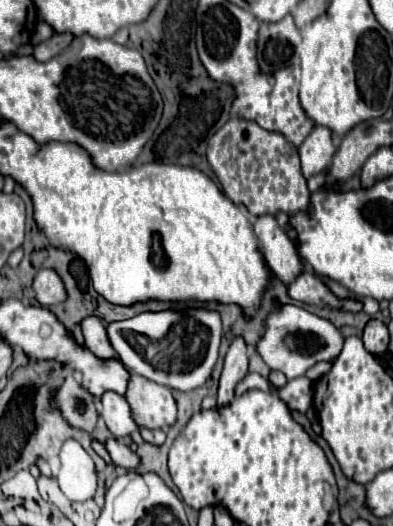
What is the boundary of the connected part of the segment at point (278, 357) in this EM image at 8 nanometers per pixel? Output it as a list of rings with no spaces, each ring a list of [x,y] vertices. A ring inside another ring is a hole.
[[[275,305],[275,311],[267,319],[267,331],[261,337],[257,351],[269,369],[285,373],[287,379],[295,379],[305,375],[305,371],[317,361],[333,361],[337,353],[341,353],[341,345],[343,335],[327,319],[321,319],[297,305]]]

